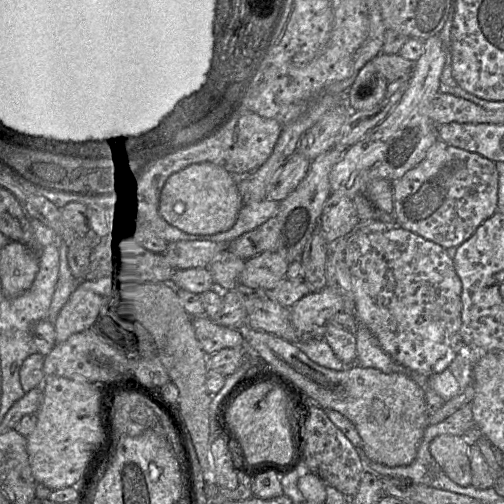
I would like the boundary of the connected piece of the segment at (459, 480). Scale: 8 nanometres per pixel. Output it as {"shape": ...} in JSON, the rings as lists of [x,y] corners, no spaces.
{"shape":[[[439,435],[429,446],[429,451],[441,471],[455,484],[468,487],[472,483],[469,441],[455,435]]]}

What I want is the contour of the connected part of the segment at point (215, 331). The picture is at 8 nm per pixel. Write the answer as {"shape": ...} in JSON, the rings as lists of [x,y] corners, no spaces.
{"shape":[[[191,316],[195,336],[202,350],[210,355],[224,348],[245,346],[237,328],[221,326],[207,316]]]}

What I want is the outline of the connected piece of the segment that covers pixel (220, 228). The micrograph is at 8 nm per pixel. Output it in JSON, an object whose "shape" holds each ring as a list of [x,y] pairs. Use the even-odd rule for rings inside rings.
{"shape":[[[203,162],[172,174],[160,197],[159,214],[171,226],[188,234],[211,235],[231,229],[243,207],[237,179],[224,167]]]}

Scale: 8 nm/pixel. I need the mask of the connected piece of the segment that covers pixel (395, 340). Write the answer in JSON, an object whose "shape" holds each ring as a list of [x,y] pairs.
{"shape":[[[378,220],[359,222],[343,239],[357,321],[368,328],[383,351],[398,364],[427,377],[448,369],[464,343],[460,334],[462,283],[446,249],[398,225]]]}

